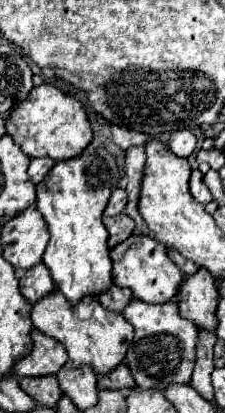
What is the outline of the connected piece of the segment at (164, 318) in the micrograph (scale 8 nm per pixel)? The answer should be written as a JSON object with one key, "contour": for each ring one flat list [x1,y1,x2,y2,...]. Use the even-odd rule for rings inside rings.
{"contour":[[131,299,123,317,133,325,135,337,127,349,125,363,129,365,133,379,139,387,157,387,165,389,165,383,189,383,195,363,195,343,197,343,197,325,179,315,177,303,145,303,141,299]]}

